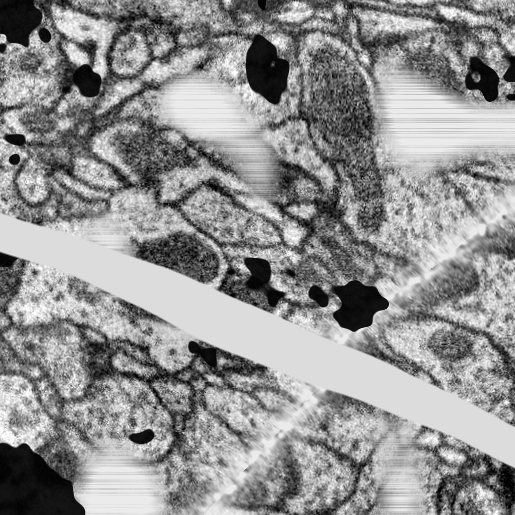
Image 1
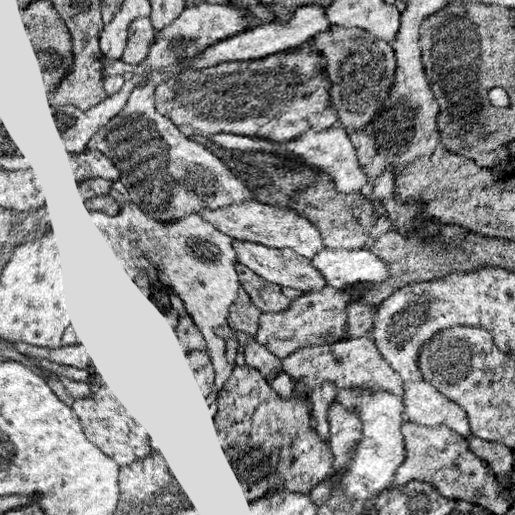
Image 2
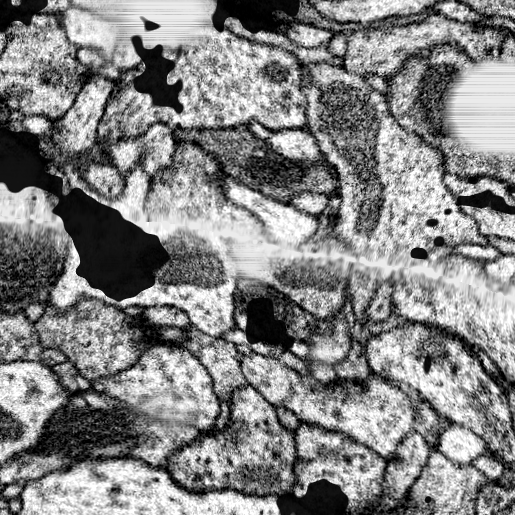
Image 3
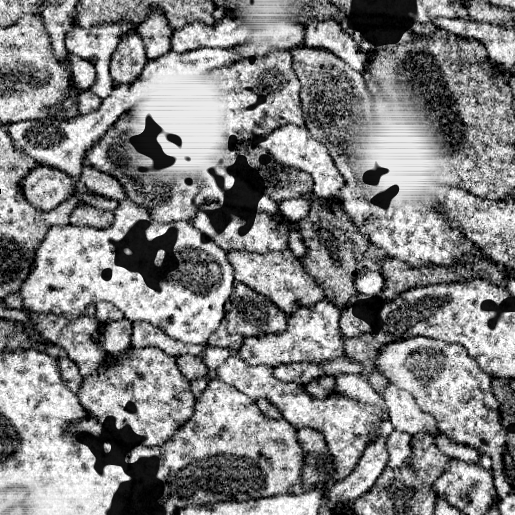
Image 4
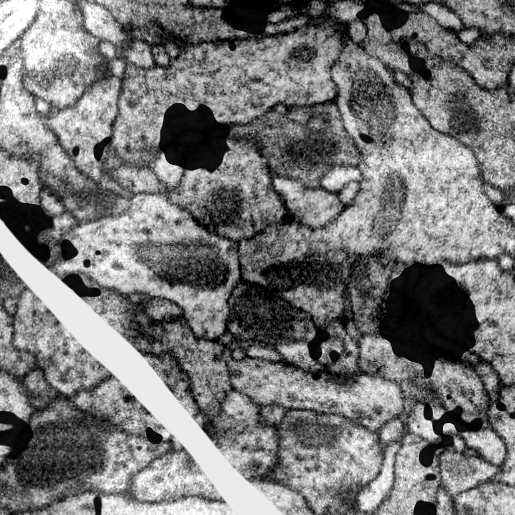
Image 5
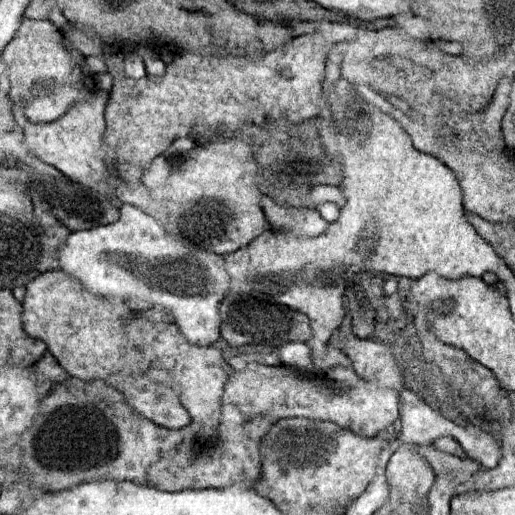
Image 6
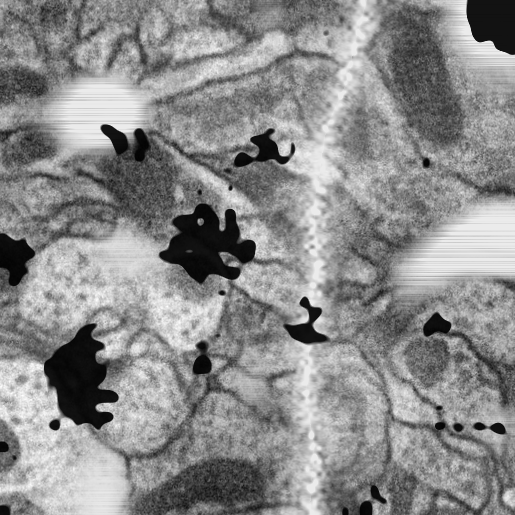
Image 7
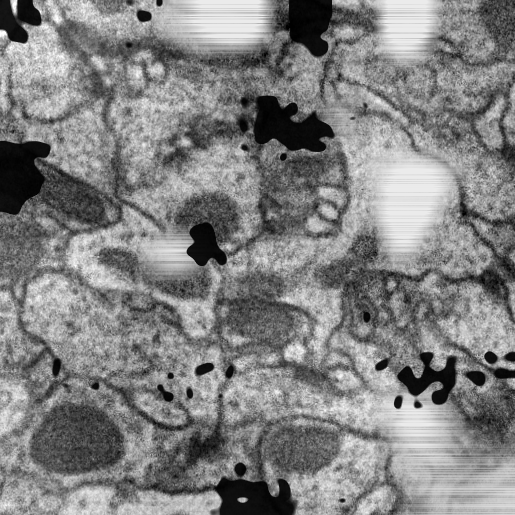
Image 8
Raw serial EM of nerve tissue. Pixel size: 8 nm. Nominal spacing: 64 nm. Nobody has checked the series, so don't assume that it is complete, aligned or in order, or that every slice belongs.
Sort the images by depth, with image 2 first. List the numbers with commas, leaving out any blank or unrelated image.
2, 7, 4, 1, 3, 5, 6, 8

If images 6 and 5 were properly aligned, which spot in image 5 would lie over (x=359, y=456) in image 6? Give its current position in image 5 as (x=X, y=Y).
(x=370, y=446)

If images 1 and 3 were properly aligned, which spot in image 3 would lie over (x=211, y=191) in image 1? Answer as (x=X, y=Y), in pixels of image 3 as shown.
(x=187, y=185)

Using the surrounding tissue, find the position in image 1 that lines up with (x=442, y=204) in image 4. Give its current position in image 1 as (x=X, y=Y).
(x=443, y=187)

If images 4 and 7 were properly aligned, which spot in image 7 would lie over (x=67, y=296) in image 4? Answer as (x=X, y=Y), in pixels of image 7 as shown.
(x=66, y=305)

